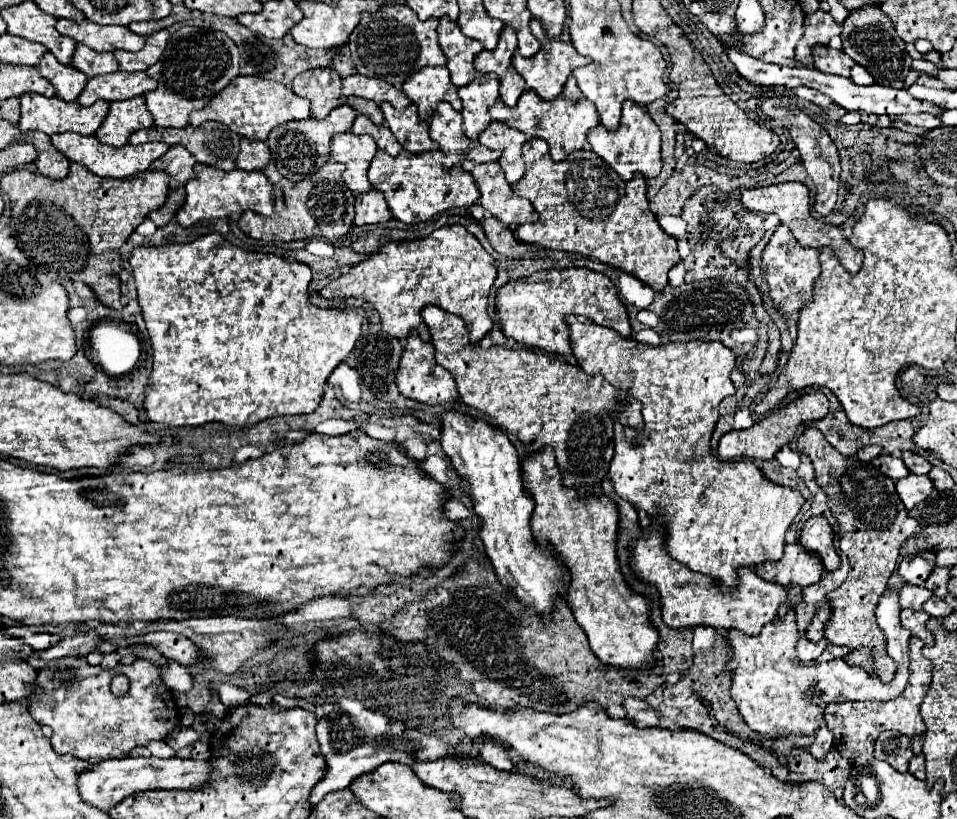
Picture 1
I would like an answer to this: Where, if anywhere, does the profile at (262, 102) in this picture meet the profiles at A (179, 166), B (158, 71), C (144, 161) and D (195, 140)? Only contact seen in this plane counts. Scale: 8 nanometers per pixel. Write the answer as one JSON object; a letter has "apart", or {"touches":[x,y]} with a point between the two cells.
{"A":"apart","B":{"touches":[212,98]},"C":"apart","D":{"touches":[219,122]}}

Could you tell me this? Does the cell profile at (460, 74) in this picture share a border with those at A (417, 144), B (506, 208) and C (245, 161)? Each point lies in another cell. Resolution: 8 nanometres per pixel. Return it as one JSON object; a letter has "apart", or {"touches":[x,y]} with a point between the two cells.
{"A":"apart","B":"apart","C":"apart"}

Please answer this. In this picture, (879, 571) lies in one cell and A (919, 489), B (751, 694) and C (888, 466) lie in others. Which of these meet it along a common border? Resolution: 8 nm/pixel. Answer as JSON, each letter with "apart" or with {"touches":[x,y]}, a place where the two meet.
{"A":{"touches":[900,498]},"B":{"touches":[877,677]},"C":{"touches":[882,472]}}

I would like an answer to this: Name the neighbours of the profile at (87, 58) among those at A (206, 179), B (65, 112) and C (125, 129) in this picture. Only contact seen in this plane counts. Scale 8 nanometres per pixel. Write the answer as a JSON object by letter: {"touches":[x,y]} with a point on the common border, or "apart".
{"A":"apart","B":"apart","C":"apart"}

